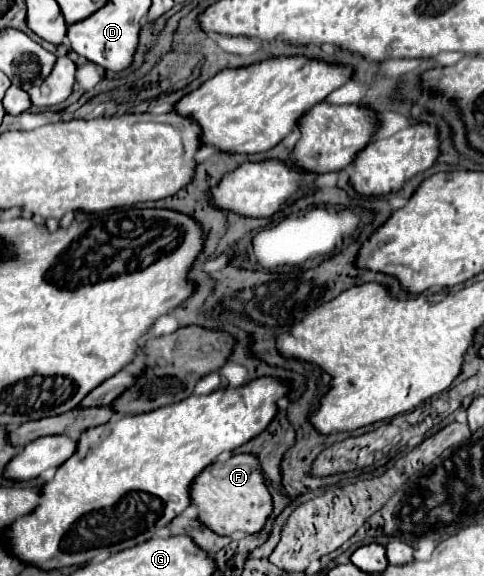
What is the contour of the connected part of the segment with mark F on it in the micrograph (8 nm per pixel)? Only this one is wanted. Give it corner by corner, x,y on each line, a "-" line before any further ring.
233,455
215,459
205,467
189,489
191,503
197,507
197,519
217,535
233,535
233,531
257,533
271,515
271,495
263,481
263,471
253,455

